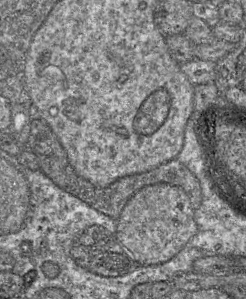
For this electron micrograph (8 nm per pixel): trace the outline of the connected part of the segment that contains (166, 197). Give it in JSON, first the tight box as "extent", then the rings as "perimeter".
{"extent":[116,183,197,266],"perimeter":[[[167,183],[148,185],[137,191],[117,219],[116,241],[141,266],[164,263],[177,255],[197,233],[194,209],[178,186]]]}

